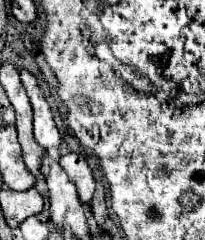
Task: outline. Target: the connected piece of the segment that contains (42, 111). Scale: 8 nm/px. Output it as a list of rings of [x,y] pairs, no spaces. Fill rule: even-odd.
[[[26,69],[20,71],[20,79],[22,79],[22,85],[30,97],[32,109],[34,109],[34,137],[36,137],[36,141],[44,149],[58,147],[60,145],[60,133],[58,133],[58,127],[52,119],[50,105],[38,87],[38,79]]]

